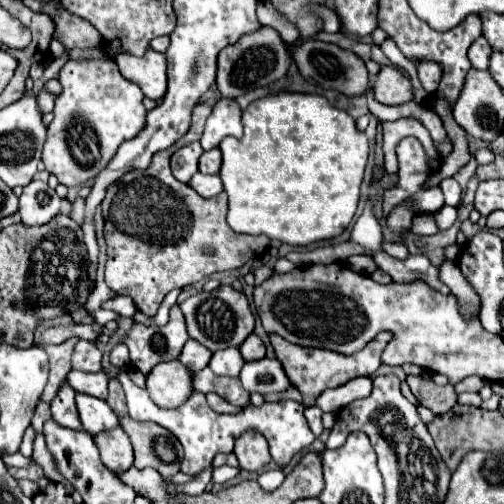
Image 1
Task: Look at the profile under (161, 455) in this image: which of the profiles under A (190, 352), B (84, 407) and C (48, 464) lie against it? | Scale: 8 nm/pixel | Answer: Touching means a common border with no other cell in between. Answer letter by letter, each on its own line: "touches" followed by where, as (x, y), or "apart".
A: apart
B: touches (113, 411)
C: apart

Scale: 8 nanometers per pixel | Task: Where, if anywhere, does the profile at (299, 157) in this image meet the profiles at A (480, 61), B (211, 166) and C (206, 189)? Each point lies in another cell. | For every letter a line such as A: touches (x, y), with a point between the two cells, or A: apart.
A: apart
B: touches (221, 159)
C: touches (221, 181)

